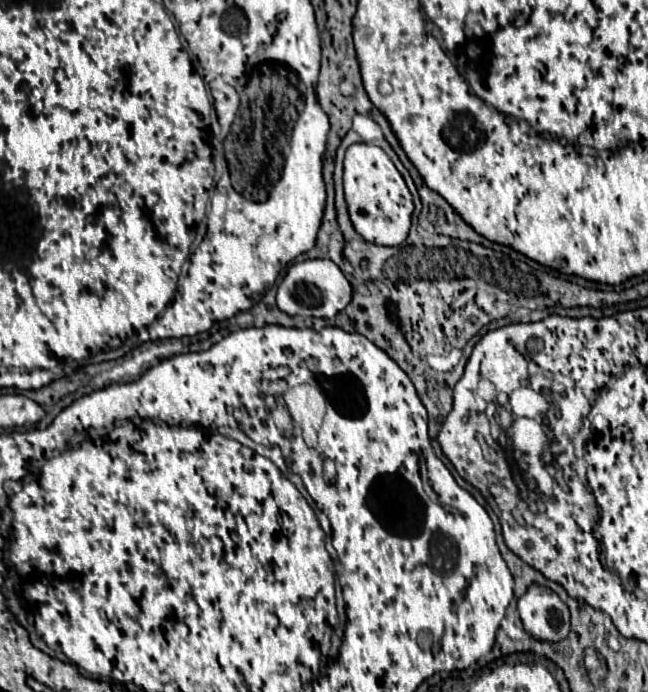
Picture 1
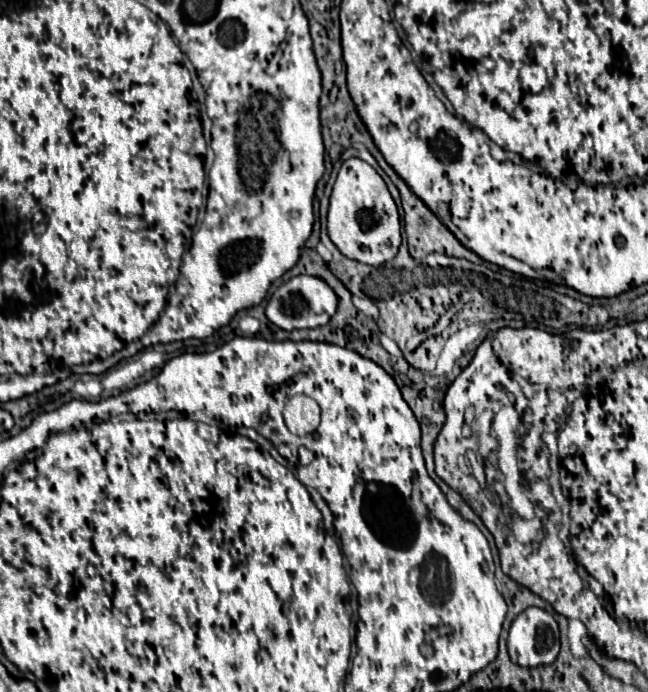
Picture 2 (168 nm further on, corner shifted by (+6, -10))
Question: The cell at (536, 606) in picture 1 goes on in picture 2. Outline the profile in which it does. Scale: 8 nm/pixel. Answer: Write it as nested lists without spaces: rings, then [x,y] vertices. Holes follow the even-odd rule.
[[[530,606],[516,616],[508,636],[508,652],[516,664],[524,668],[550,664],[556,660],[558,650],[560,632],[550,612]]]

